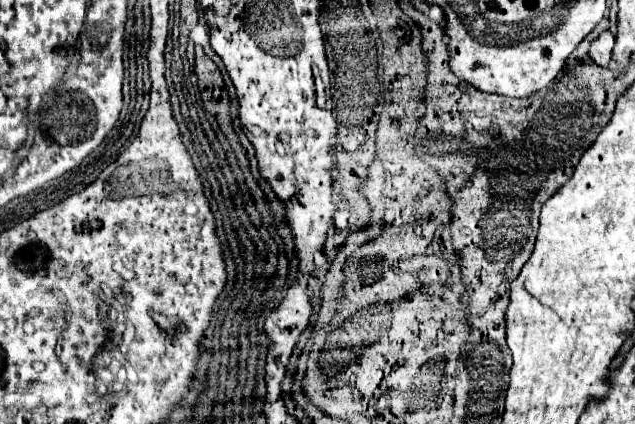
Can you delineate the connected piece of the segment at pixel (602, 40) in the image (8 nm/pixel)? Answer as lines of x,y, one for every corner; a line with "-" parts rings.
604,31
590,47
590,57
596,65
600,67
608,67
610,59
612,59
612,49
614,49
614,33
612,31

